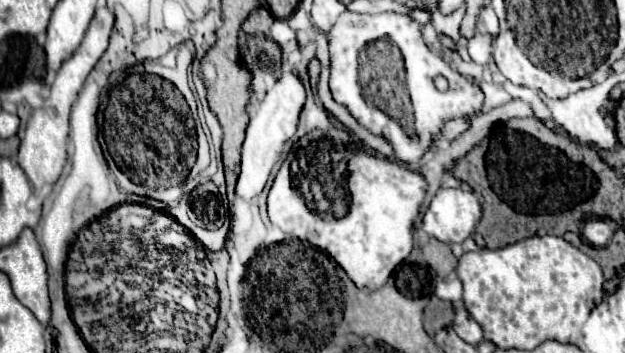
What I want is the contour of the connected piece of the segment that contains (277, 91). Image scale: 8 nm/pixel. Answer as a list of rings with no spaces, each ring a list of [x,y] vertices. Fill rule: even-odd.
[[[275,19],[275,23],[271,25],[271,37],[281,49],[281,65],[275,69],[275,73],[277,73],[275,85],[265,93],[263,101],[257,107],[255,117],[249,121],[249,127],[247,127],[247,137],[243,143],[243,157],[241,157],[241,175],[237,181],[237,195],[243,199],[251,199],[251,197],[259,195],[261,189],[265,187],[269,173],[283,151],[283,145],[297,131],[299,117],[301,117],[301,111],[307,101],[307,91],[305,91],[303,79],[295,73],[293,65],[289,63],[291,51],[297,51],[297,47],[299,47],[295,29],[289,27],[287,19]]]

